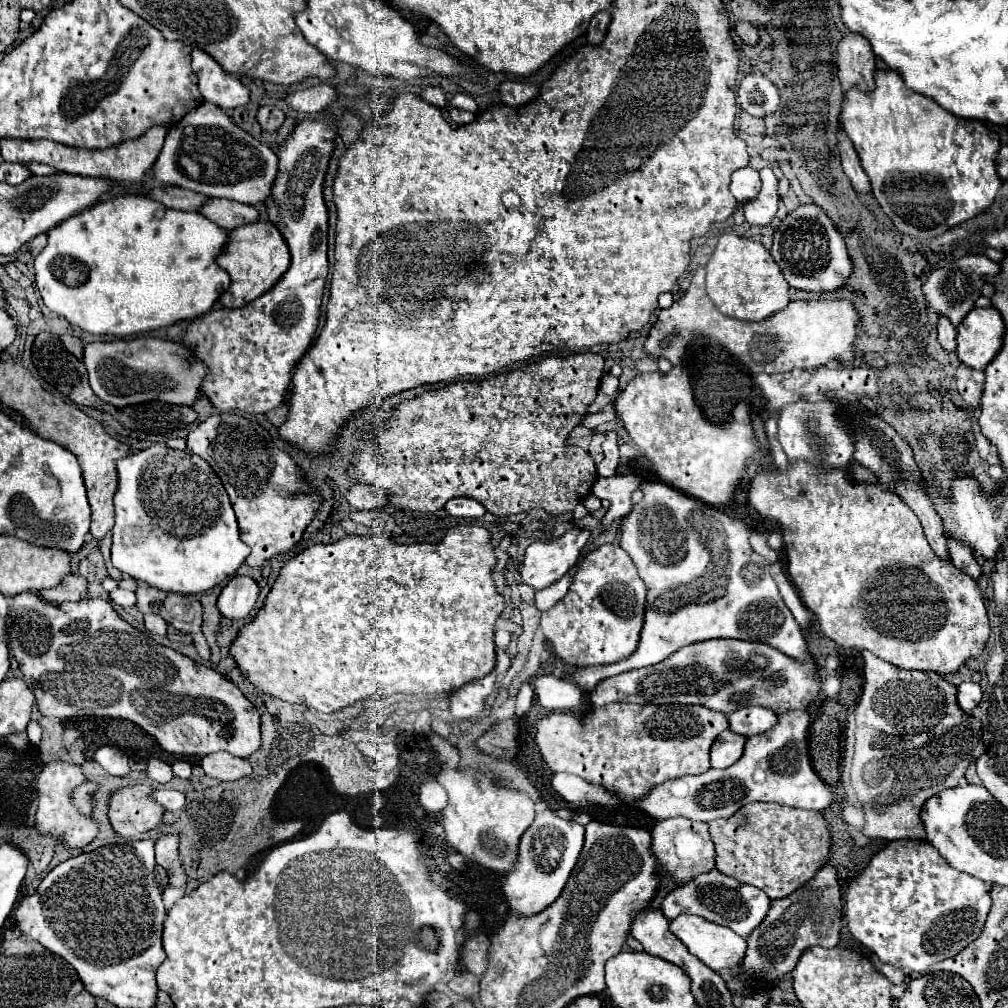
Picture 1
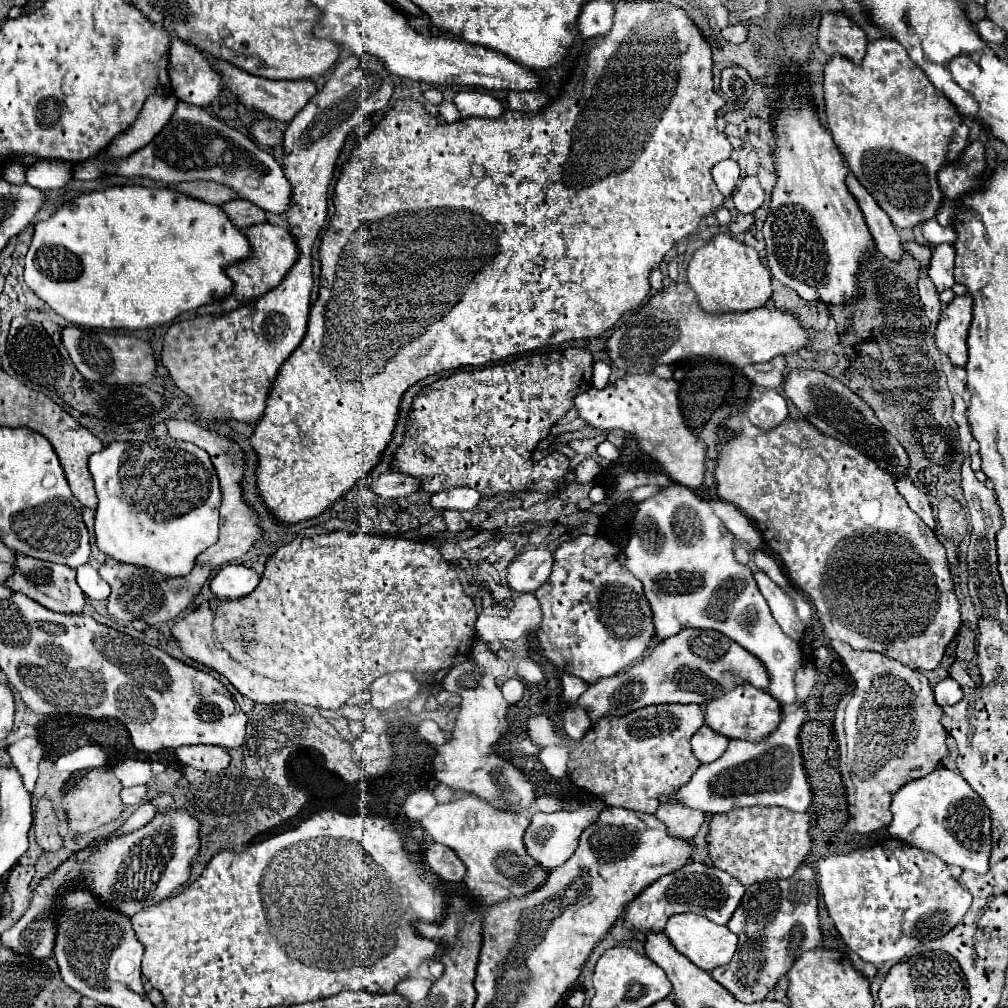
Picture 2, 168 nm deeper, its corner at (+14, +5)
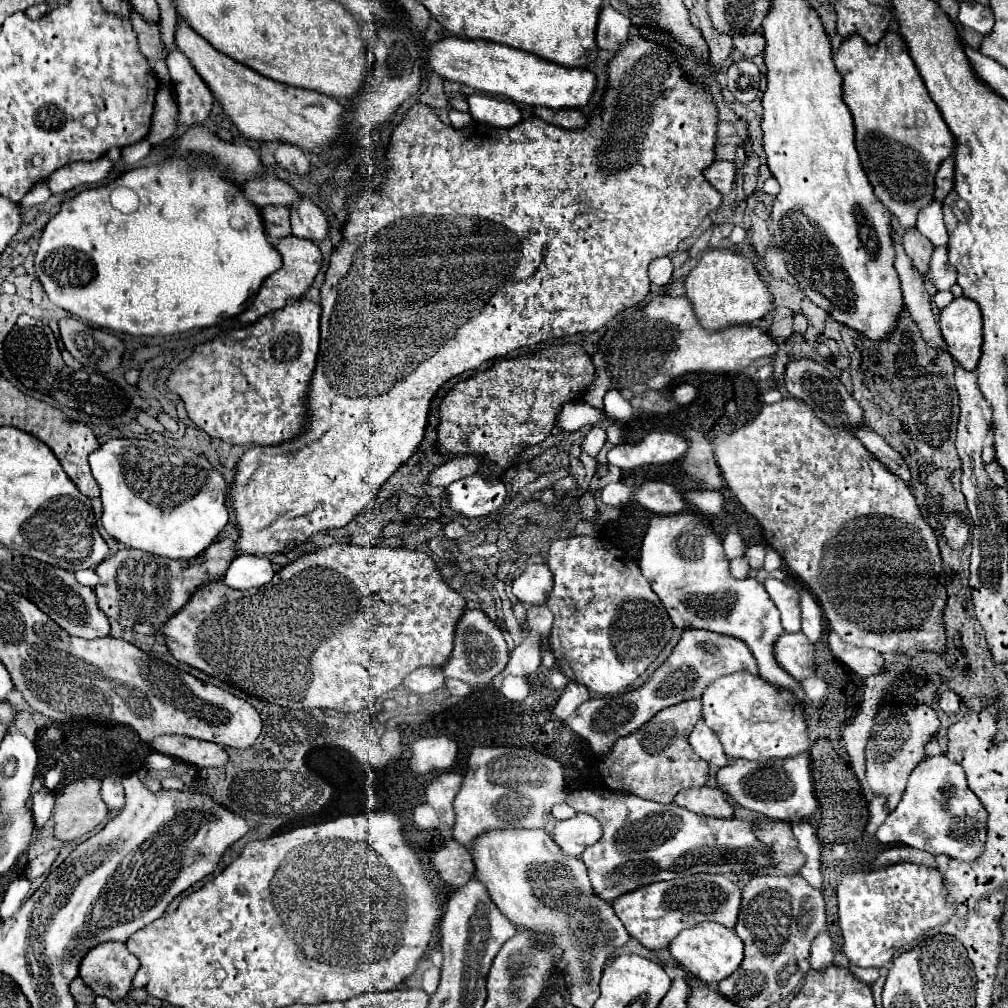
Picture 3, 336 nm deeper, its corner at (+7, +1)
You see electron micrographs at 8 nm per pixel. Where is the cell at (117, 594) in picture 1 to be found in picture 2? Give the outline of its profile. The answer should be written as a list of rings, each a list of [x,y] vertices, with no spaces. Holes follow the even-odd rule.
[[[85,563],[85,565],[77,567],[75,571],[77,571],[77,583],[89,599],[103,601],[109,597],[109,585],[101,579],[101,575],[97,573],[97,567],[93,563]]]

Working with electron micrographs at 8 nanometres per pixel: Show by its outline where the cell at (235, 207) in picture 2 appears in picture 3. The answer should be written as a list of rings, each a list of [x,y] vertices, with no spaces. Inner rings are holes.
[[[266,205],[260,209],[264,231],[272,243],[278,239],[290,235],[290,219],[288,219],[288,207],[282,205]]]

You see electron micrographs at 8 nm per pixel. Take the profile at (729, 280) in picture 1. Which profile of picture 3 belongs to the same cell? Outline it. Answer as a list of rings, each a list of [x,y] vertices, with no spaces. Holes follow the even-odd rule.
[[[732,249],[706,251],[686,277],[686,295],[692,301],[700,323],[710,331],[718,331],[734,323],[754,323],[774,307],[772,287],[764,277],[760,277],[748,257]]]

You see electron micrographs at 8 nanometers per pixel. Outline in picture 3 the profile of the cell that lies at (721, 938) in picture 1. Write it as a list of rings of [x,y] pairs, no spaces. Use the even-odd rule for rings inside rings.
[[[698,923],[690,929],[680,931],[674,937],[674,941],[670,941],[668,951],[686,971],[690,971],[698,979],[706,981],[708,985],[712,985],[712,983],[726,979],[728,975],[732,975],[738,969],[738,965],[742,963],[742,957],[744,957],[744,943],[736,935],[734,929],[728,929],[718,923]]]

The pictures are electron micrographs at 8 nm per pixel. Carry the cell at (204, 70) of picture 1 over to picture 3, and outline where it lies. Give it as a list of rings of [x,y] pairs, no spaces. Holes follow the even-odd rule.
[[[178,49],[170,51],[168,71],[172,87],[176,89],[176,103],[180,107],[180,123],[192,127],[202,123],[214,105],[214,95],[210,87],[200,79],[194,65]]]

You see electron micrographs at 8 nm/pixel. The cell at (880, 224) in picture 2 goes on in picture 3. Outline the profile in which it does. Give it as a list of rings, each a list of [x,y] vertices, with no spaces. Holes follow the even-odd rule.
[[[894,239],[894,251],[896,251],[896,261],[894,267],[898,271],[900,283],[902,283],[902,293],[904,293],[904,303],[912,315],[912,319],[918,323],[918,327],[924,333],[924,339],[934,345],[934,347],[944,347],[944,339],[940,335],[938,319],[932,313],[930,307],[930,295],[924,287],[924,277],[916,273],[916,267],[912,261],[908,261],[904,247],[900,245],[900,239]]]

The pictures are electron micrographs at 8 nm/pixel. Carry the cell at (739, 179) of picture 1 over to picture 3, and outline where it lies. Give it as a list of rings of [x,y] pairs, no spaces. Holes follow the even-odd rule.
[[[714,161],[708,169],[706,169],[706,179],[722,193],[730,193],[736,185],[738,179],[738,167],[734,161]]]

